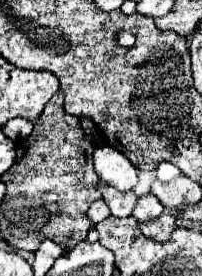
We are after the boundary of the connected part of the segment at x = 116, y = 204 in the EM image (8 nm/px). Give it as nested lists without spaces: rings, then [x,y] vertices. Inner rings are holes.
[[[98,183],[98,191],[102,193],[104,201],[108,203],[110,211],[114,217],[128,217],[136,205],[136,195],[134,193],[120,193],[118,189],[110,185]]]

